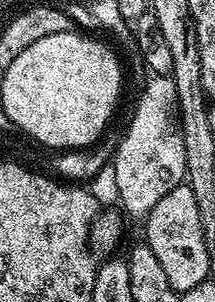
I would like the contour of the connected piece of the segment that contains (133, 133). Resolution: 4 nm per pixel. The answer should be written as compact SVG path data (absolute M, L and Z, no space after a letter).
M152 75L151 81L143 88L139 101L135 104L135 113L127 124L127 129L122 130L119 143L116 146L113 163L117 174L117 190L122 211L128 216L139 216L145 218L169 190L173 190L178 184L184 183L187 174L187 163L185 162L185 146L183 145L183 129L177 115L179 111L179 99L175 83L170 76Z

